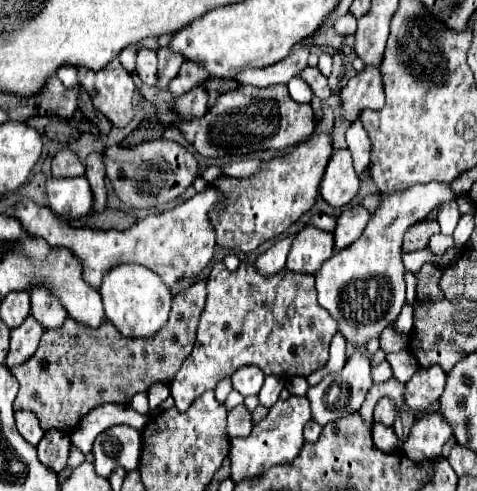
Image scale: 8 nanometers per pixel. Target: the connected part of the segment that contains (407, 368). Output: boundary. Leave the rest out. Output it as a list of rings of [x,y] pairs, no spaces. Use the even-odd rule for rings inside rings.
[[[402,350],[396,354],[386,354],[386,360],[392,366],[392,378],[398,380],[400,384],[404,384],[408,378],[412,378],[412,374],[418,368],[416,358],[408,350]]]

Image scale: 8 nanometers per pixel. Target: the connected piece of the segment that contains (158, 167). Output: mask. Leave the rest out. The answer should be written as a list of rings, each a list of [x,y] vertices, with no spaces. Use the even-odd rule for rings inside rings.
[[[170,140],[144,142],[134,148],[110,146],[104,150],[104,168],[116,196],[132,208],[150,208],[172,202],[194,182],[198,174],[198,162],[194,154]]]

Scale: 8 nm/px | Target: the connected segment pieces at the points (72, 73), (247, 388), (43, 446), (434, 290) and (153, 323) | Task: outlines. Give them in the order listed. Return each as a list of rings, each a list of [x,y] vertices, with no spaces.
[[[62,66],[56,74],[58,74],[58,78],[62,80],[62,84],[64,84],[66,88],[74,88],[76,82],[78,82],[78,80],[76,80],[76,70],[74,70],[72,66]]]
[[[244,366],[238,368],[238,372],[232,374],[232,388],[238,390],[242,396],[258,396],[262,384],[264,384],[264,372],[256,366]]]
[[[46,432],[42,442],[38,444],[38,458],[40,462],[54,474],[60,474],[68,462],[68,448],[70,438],[64,432]]]
[[[424,264],[416,274],[416,282],[418,282],[418,300],[440,300],[444,298],[442,290],[440,290],[440,276],[442,276],[442,268],[434,266],[434,264]]]
[[[118,264],[104,272],[102,284],[98,288],[106,318],[120,330],[124,336],[154,336],[166,322],[172,306],[170,288],[148,268],[140,264]]]

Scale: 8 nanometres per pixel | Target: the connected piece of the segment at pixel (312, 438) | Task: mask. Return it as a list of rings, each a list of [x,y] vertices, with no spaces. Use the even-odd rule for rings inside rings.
[[[310,420],[310,422],[304,426],[304,440],[306,440],[306,442],[316,442],[316,438],[320,436],[320,432],[322,432],[322,426],[320,426],[318,422]]]

